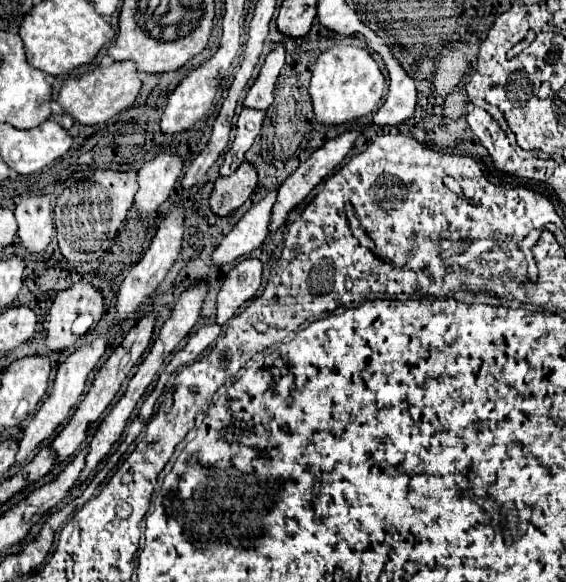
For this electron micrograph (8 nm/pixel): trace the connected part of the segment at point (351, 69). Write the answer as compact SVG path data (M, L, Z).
M333 46L317 58L311 70L309 96L315 120L323 126L339 126L359 120L375 112L383 96L383 88L385 88L385 78L367 50L355 46Z

